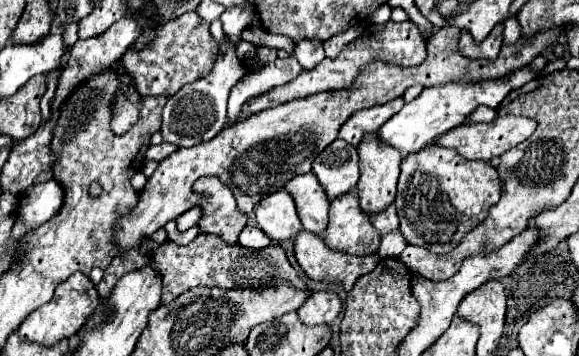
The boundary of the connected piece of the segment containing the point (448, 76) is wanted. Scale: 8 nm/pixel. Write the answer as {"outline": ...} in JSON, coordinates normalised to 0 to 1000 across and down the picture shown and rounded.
{"outline":[[[774,73],[760,79],[736,112],[739,157],[732,180],[718,191],[691,191],[674,180],[639,180],[618,219],[611,247],[584,253],[584,258],[549,258],[525,281],[504,281],[497,292],[453,309],[446,320],[428,326],[425,337],[408,343],[404,354],[390,354],[377,382],[359,399],[339,404],[332,416],[307,416],[297,438],[283,444],[269,483],[256,500],[252,522],[238,539],[235,579],[204,612],[197,635],[197,691],[204,719],[214,719],[221,702],[238,697],[242,680],[280,640],[287,624],[304,618],[321,590],[335,584],[345,567],[345,551],[335,539],[335,511],[349,494],[373,494],[383,517],[390,517],[411,584],[421,601],[432,601],[439,579],[463,545],[491,528],[504,494],[525,489],[535,478],[539,449],[584,382],[587,354],[601,326],[618,309],[642,303],[653,292],[667,292],[701,258],[701,247],[725,236],[732,247],[760,242],[770,230],[826,230],[826,225],[853,225],[867,219],[884,197],[895,197],[922,169],[936,140],[960,124],[967,90],[950,90],[946,101],[926,101],[919,112],[895,112],[895,124],[867,129],[864,157],[853,174],[839,169],[808,169],[791,146],[794,79]]]}

